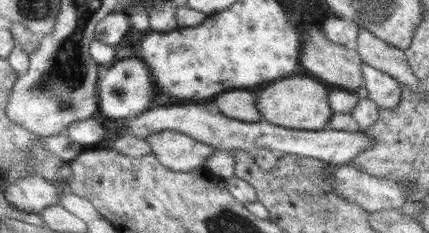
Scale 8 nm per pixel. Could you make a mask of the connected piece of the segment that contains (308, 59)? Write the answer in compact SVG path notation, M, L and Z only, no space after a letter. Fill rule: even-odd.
M313 25L305 31L305 36L301 34L302 47L298 61L311 75L322 79L327 84L338 85L341 89L355 91L364 86L362 75L362 59L354 47L347 48L343 45L332 43L326 34L321 31L321 27Z

